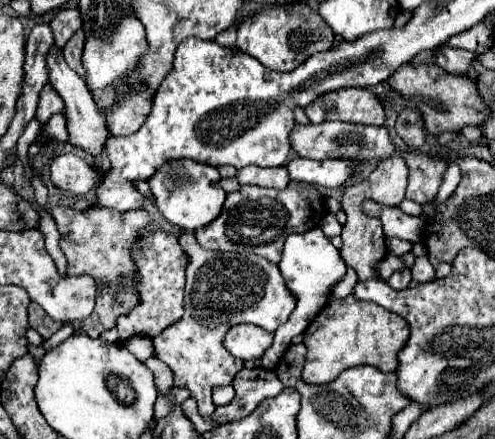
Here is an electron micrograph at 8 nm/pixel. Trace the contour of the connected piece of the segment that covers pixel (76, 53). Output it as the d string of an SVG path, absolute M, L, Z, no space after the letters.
M77 31L69 41L67 45L63 47L63 53L65 53L65 61L67 65L77 71L81 77L85 77L85 71L81 67L81 49L83 49L83 33Z

